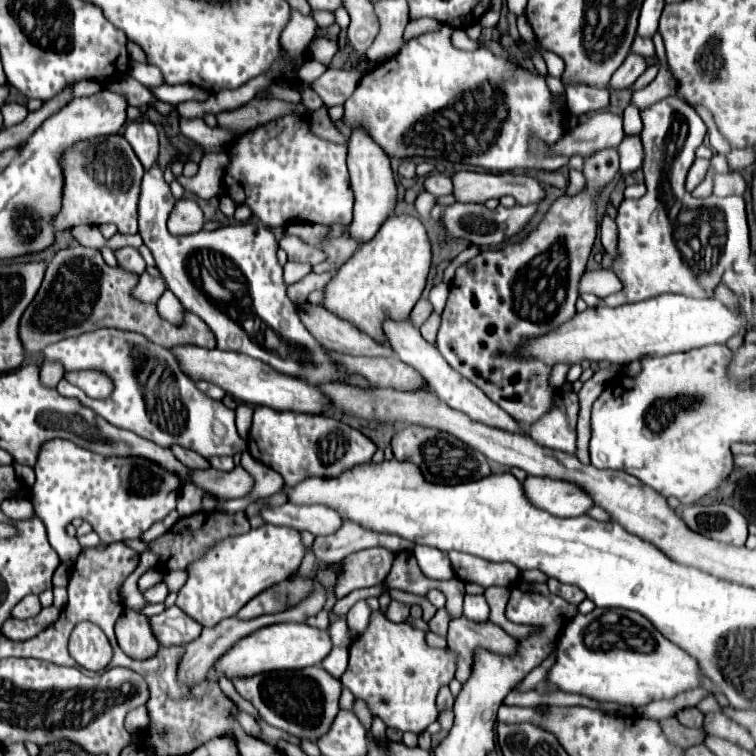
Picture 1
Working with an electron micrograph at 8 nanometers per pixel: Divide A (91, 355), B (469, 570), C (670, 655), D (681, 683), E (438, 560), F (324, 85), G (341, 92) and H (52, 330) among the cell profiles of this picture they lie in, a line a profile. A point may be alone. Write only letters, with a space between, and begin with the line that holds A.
A
B
C D
E
F G
H

